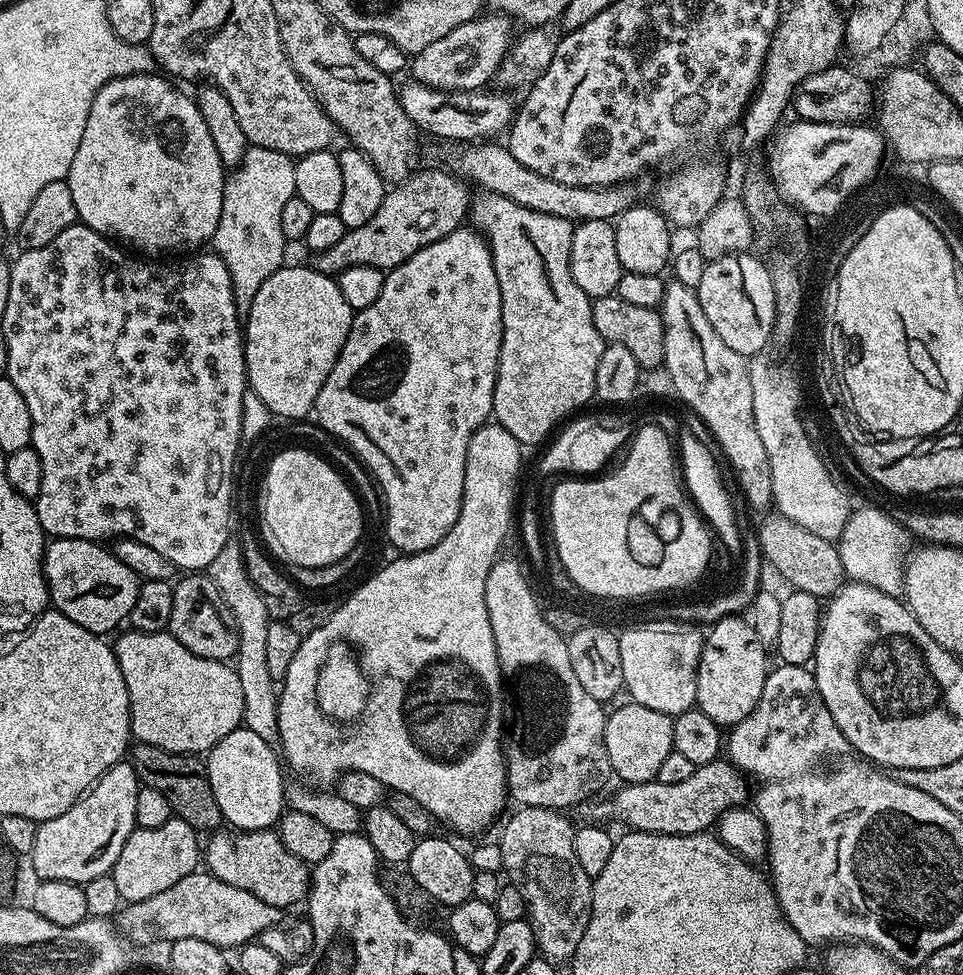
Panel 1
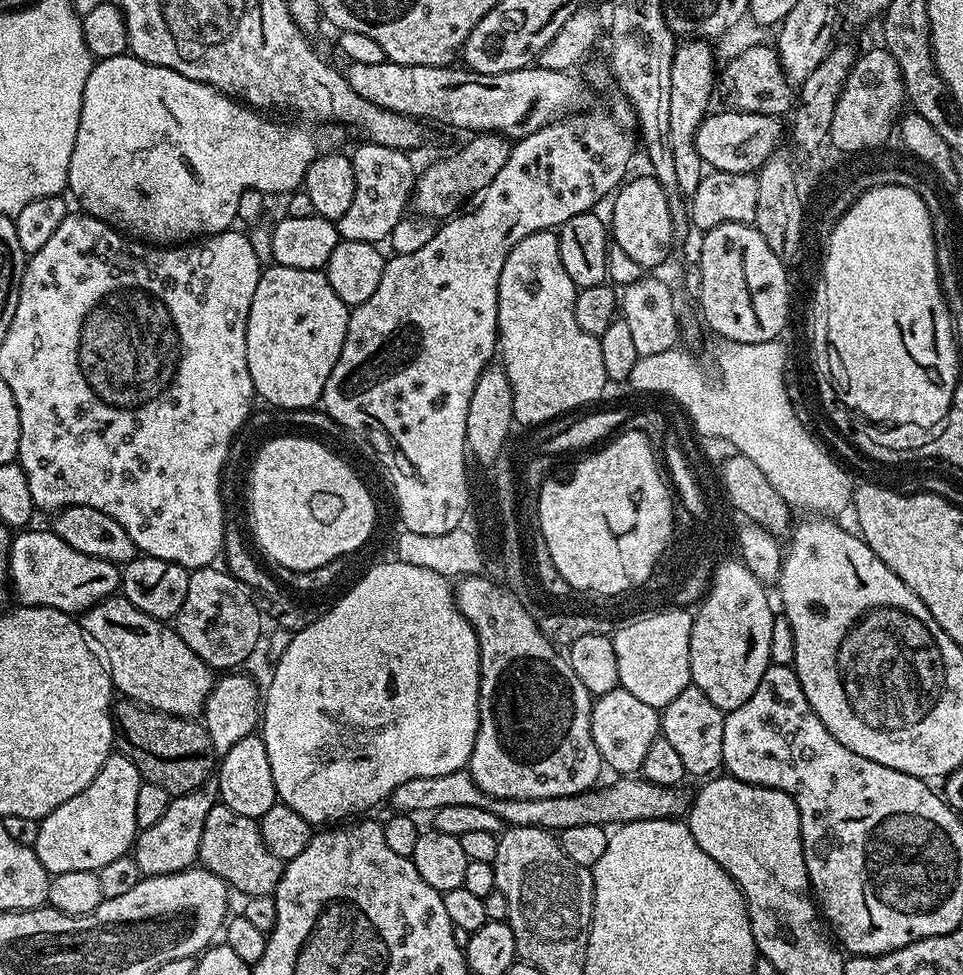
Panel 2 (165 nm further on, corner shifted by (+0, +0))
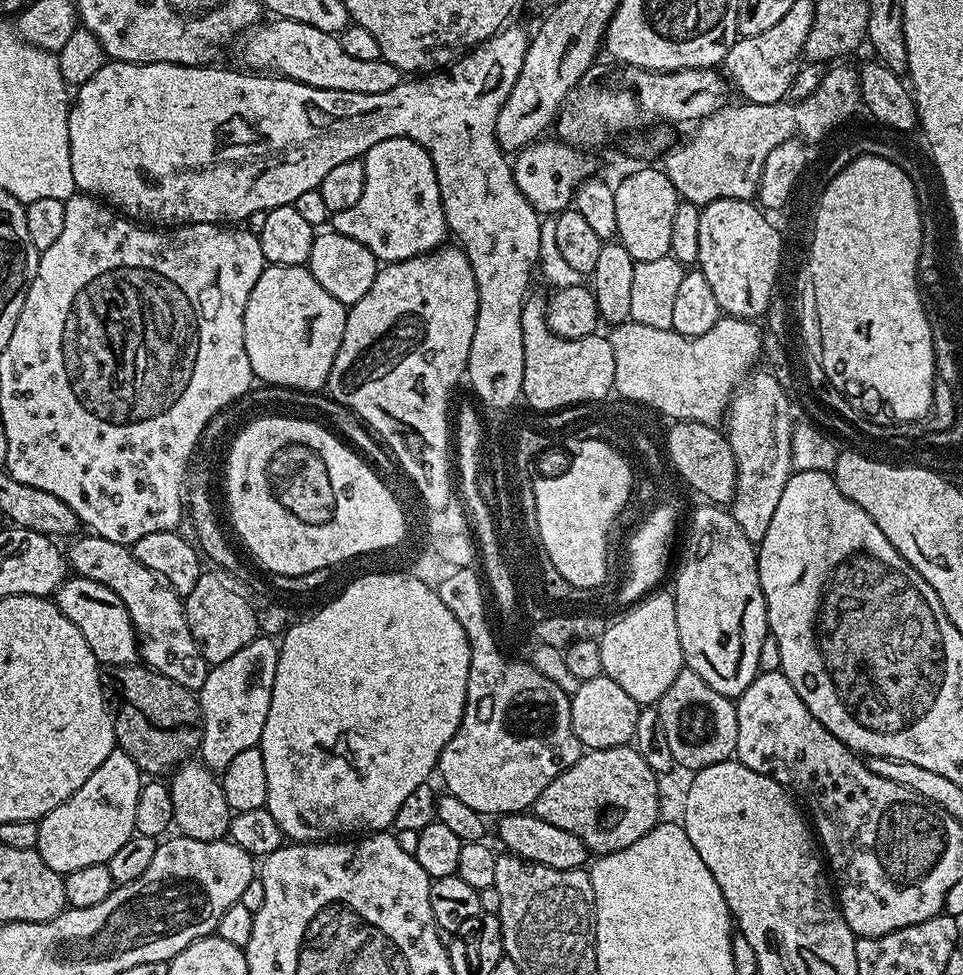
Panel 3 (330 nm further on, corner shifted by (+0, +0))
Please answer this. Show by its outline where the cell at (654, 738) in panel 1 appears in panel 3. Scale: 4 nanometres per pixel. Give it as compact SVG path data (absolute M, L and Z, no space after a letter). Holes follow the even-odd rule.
M603 674L598 678L582 680L579 681L576 692L571 693L571 697L570 718L574 722L574 734L578 734L585 749L606 750L633 743L641 705L634 698L630 698L630 694L626 694L626 690L618 686L618 682Z

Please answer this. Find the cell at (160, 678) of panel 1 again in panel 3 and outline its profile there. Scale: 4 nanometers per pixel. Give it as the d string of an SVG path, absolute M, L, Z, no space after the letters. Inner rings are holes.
M73 575L56 589L54 603L62 614L66 614L66 618L70 618L70 622L74 622L74 626L78 626L78 630L82 630L82 638L86 638L90 650L101 665L137 663L136 627L122 598L118 598L114 590L102 586L102 582L90 582Z

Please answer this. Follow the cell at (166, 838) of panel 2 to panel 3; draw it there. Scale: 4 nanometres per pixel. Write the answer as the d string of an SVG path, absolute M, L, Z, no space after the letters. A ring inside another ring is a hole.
M257 635L234 658L209 667L208 677L200 687L198 699L204 715L204 737L198 749L203 767L213 774L223 774L242 750L259 745L266 714L270 714L270 698L274 690L274 674L278 674L280 650L268 635Z

